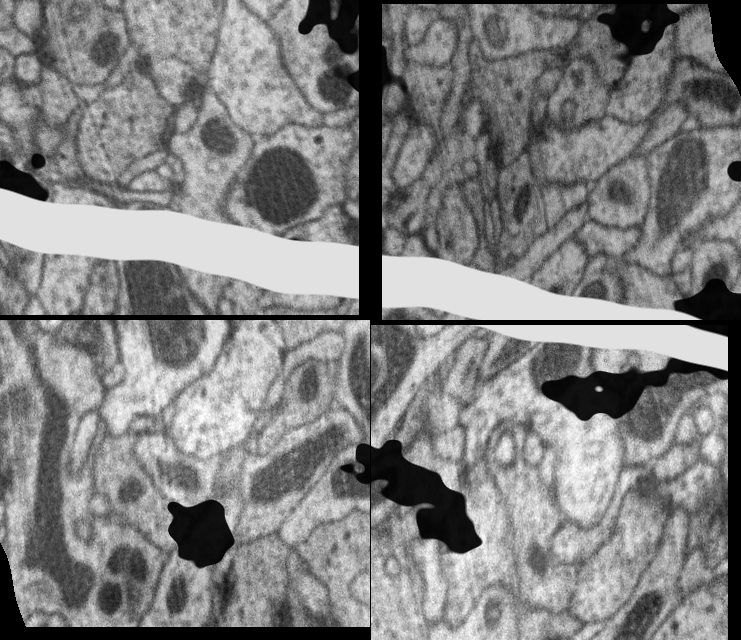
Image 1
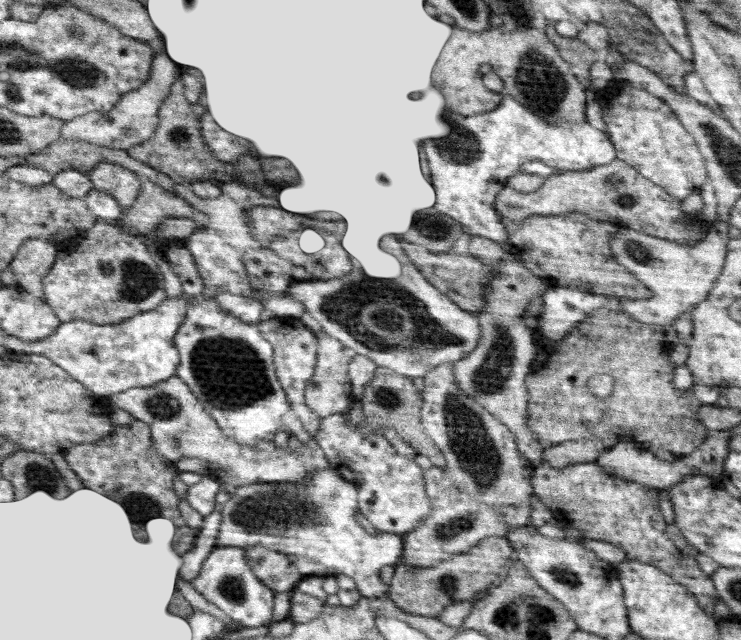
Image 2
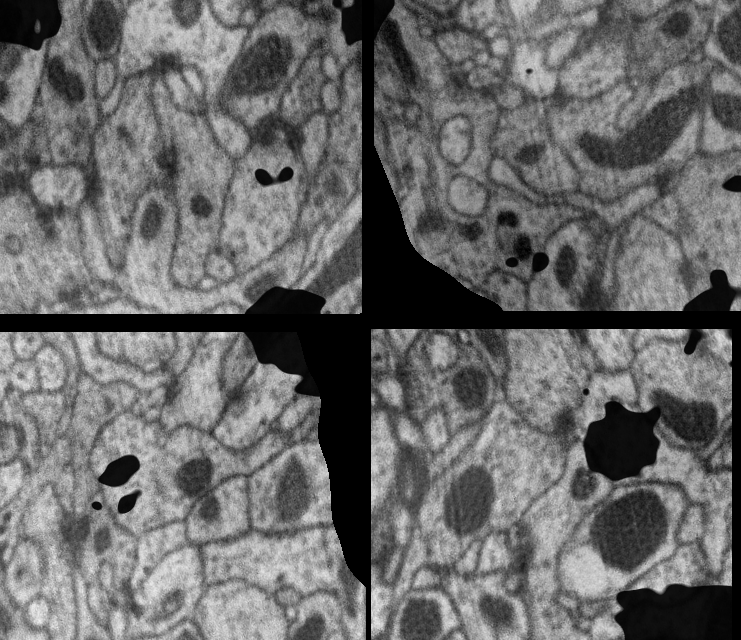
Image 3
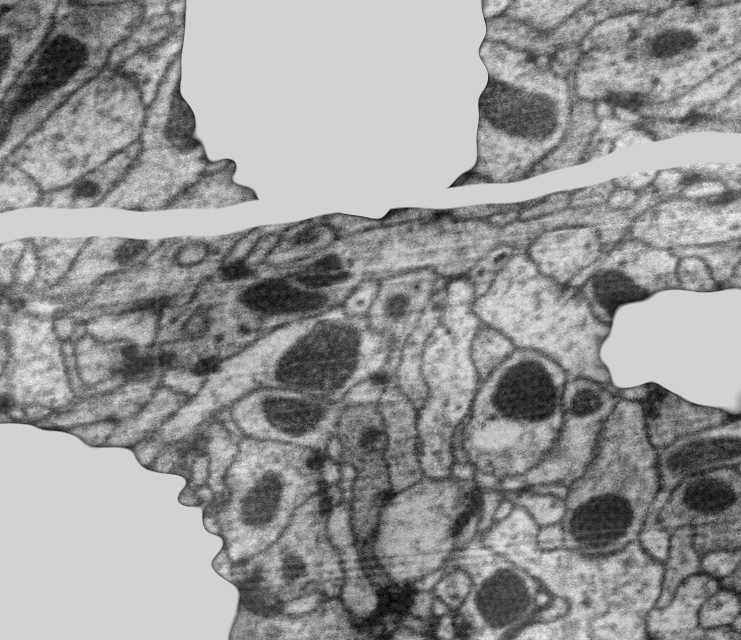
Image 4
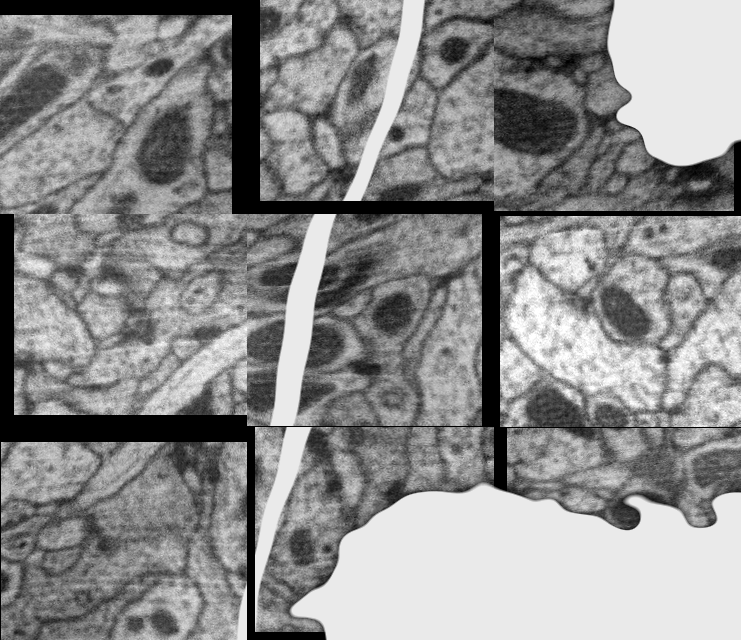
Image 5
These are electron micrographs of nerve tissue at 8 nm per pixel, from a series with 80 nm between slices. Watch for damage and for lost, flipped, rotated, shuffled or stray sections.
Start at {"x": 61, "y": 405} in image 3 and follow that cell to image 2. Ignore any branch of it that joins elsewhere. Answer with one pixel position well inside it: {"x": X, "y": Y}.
{"x": 155, "y": 205}

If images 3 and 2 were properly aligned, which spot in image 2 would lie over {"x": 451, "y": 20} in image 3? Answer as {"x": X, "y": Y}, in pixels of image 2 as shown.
{"x": 285, "y": 601}

